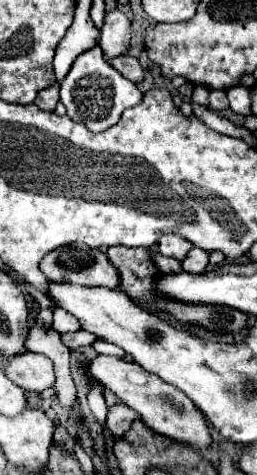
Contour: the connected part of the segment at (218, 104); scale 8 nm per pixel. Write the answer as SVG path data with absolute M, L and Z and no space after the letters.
M212 90L210 92L210 108L214 112L224 112L228 108L228 98L224 90Z

